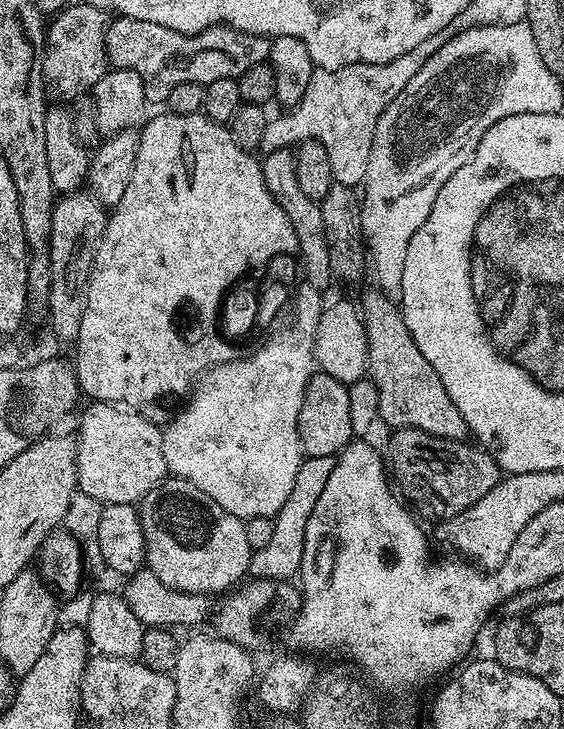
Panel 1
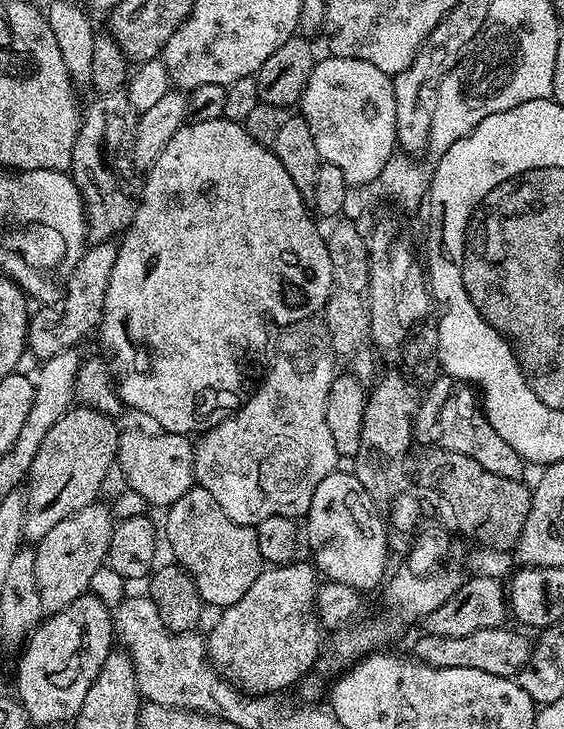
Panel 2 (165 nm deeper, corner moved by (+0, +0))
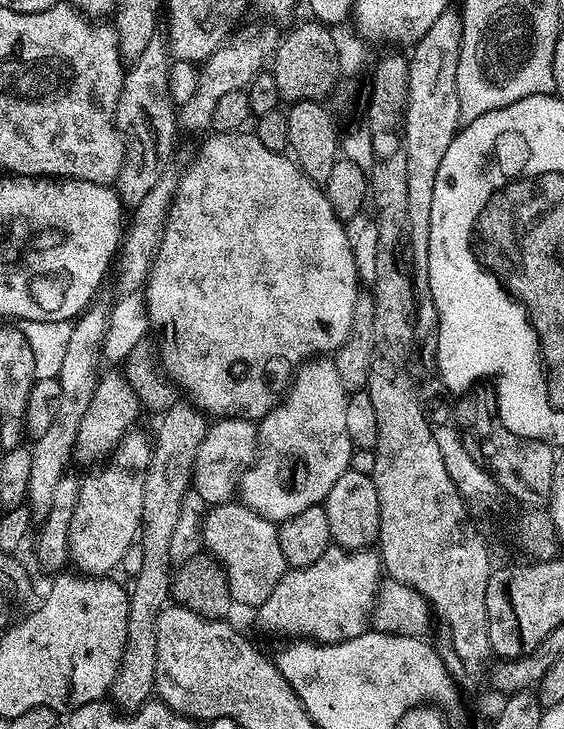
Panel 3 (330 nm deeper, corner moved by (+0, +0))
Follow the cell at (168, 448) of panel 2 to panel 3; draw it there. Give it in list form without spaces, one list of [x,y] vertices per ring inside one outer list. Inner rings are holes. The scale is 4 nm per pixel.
[[[241,416],[220,418],[209,427],[206,438],[198,450],[196,465],[192,468],[194,492],[205,500],[205,505],[229,503],[237,495],[240,479],[244,471],[251,468],[257,450],[257,425],[251,420],[243,420]]]

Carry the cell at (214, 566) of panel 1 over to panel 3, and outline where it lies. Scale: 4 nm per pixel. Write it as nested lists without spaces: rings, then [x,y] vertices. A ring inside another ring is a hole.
[[[243,502],[217,504],[209,507],[207,511],[208,517],[204,520],[203,547],[211,552],[226,570],[233,601],[237,605],[245,604],[252,610],[259,610],[266,602],[266,598],[270,598],[270,594],[274,594],[274,586],[278,586],[284,573],[289,571],[286,558],[282,558],[282,545],[278,542],[279,527]]]

